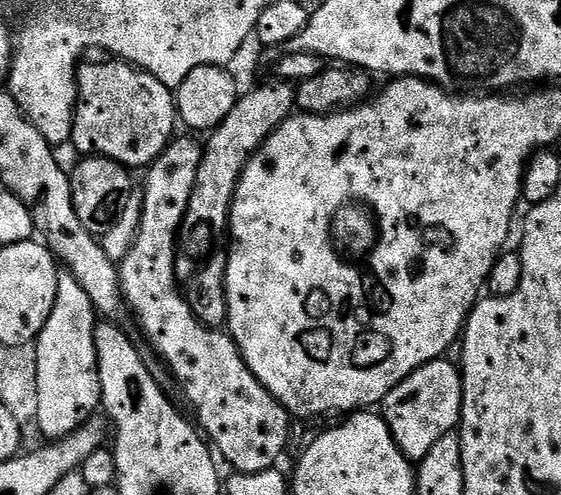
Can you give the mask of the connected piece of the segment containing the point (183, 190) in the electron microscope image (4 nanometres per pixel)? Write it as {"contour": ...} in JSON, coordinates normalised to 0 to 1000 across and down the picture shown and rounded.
{"contour":[[[316,273],[307,289],[296,295],[289,313],[260,341],[264,358],[257,364],[257,396],[253,394],[250,404],[242,479],[235,483],[235,495],[221,525],[210,533],[214,584],[221,590],[223,610],[239,632],[241,653],[246,663],[250,655],[251,667],[257,669],[255,685],[271,697],[280,719],[291,727],[314,768],[324,800],[328,792],[337,820],[349,830],[348,855],[360,867],[376,903],[390,919],[394,913],[401,933],[421,954],[481,949],[501,935],[499,919],[513,897],[517,834],[471,786],[460,764],[453,764],[446,739],[439,739],[424,699],[405,669],[362,655],[335,616],[333,596],[323,584],[321,590],[314,584],[317,564],[312,529],[317,515],[317,479],[323,475],[328,436],[333,430],[333,416],[339,414],[339,396],[344,390],[355,327],[364,307],[358,285],[348,273],[328,273],[335,275]]]}

